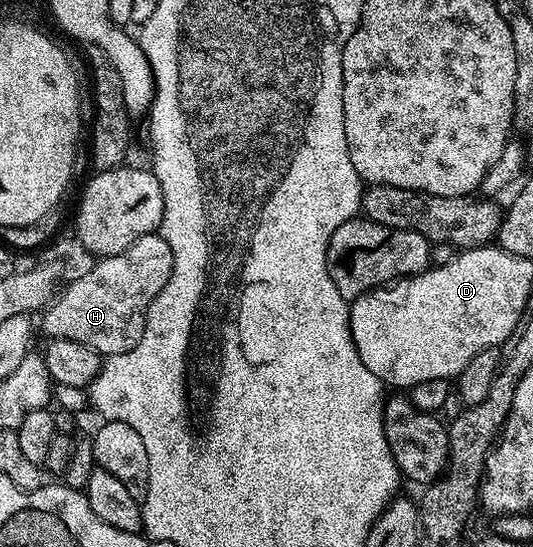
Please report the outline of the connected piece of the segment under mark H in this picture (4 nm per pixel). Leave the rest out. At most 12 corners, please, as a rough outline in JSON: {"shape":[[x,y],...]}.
{"shape":[[161,234],[95,259],[41,313],[103,357],[140,342],[172,274]]}

